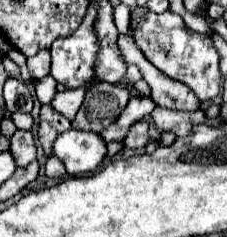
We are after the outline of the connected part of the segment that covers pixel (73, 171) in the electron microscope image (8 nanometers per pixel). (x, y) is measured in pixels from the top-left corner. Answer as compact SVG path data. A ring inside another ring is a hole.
M67 130L57 136L53 154L61 158L71 176L91 174L107 158L107 142L101 142L101 136L93 132Z

